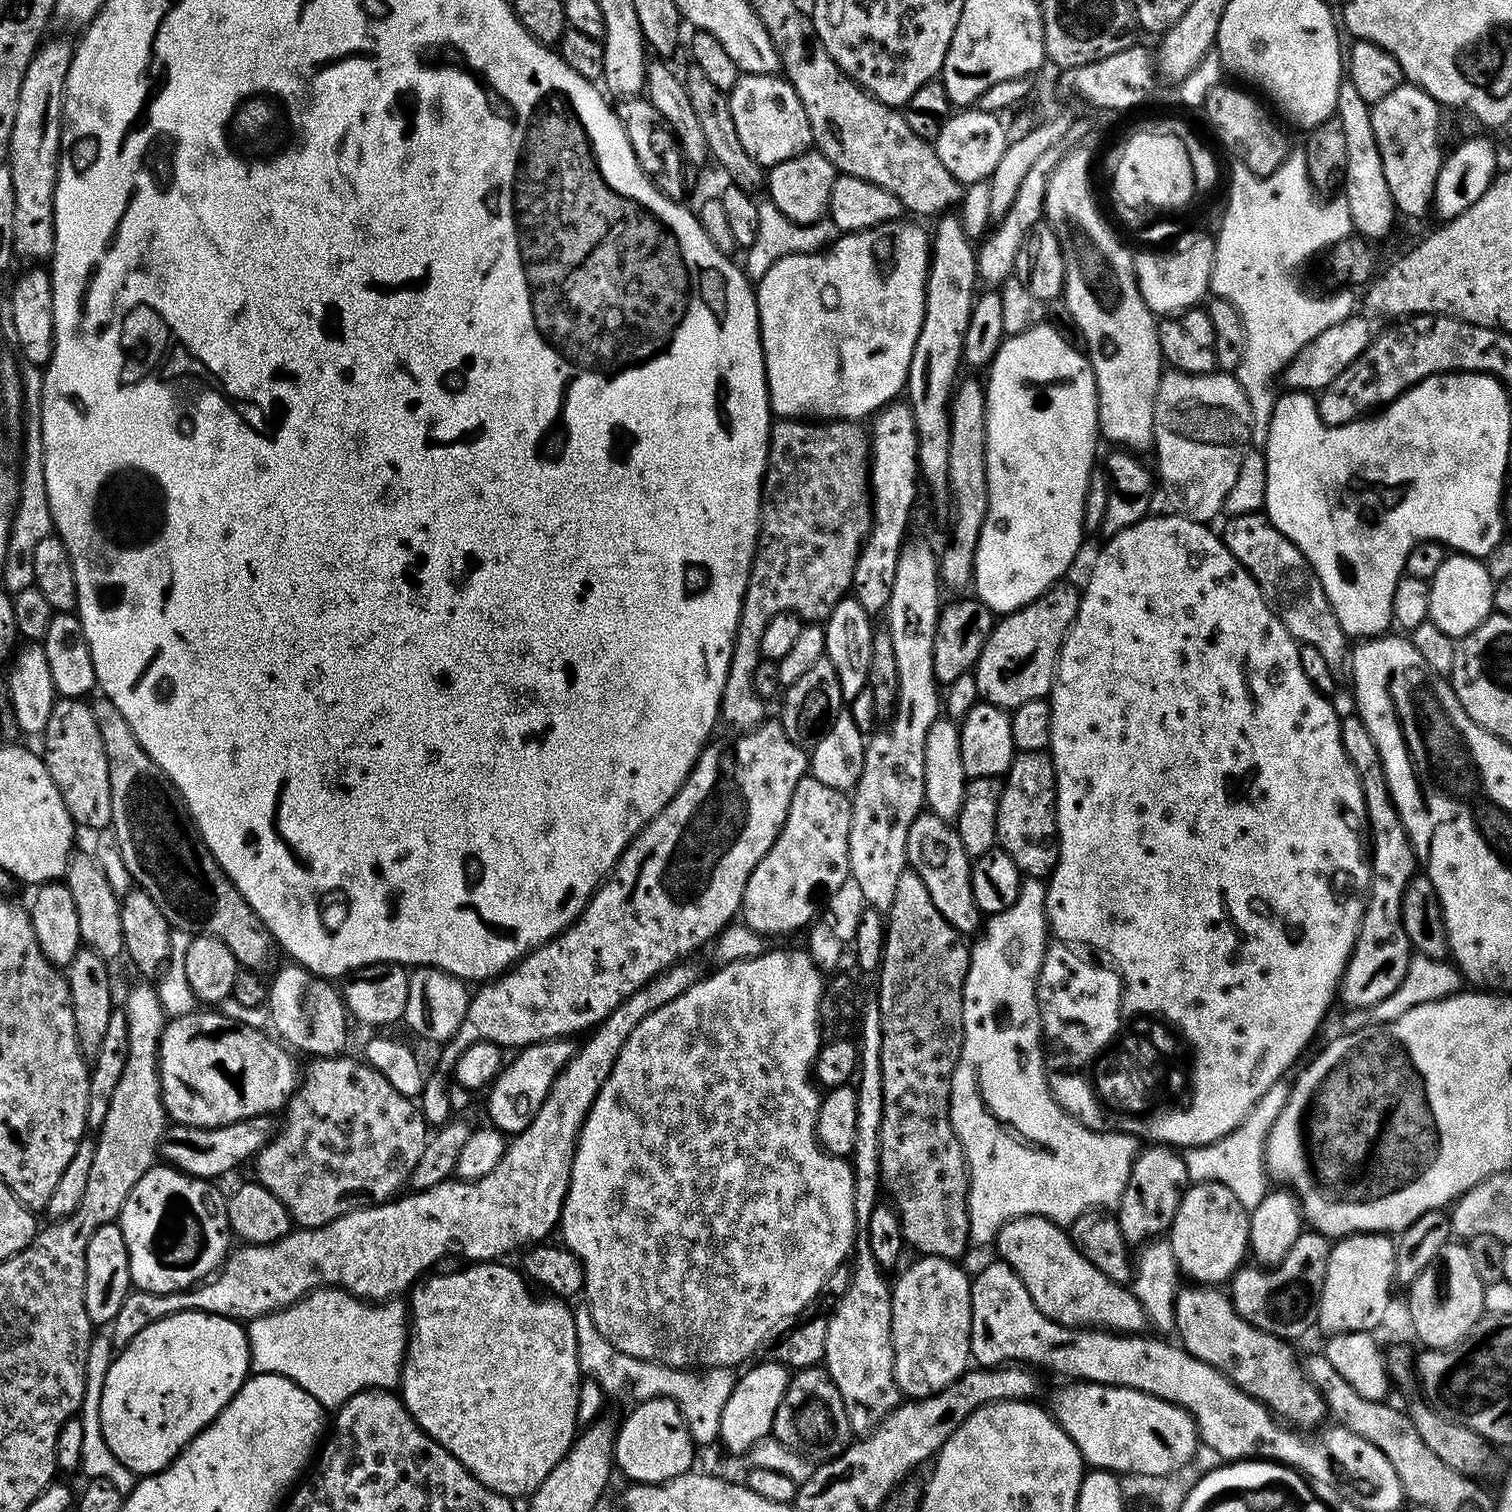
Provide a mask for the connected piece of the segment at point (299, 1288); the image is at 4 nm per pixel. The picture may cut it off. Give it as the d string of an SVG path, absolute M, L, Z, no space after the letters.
M692 958L685 959L650 978L650 982L634 990L630 998L618 1002L618 1006L610 1010L608 1017L583 1037L584 1045L581 1043L577 1047L570 1062L566 1062L564 1069L554 1078L552 1088L546 1094L538 1114L534 1114L530 1126L515 1133L507 1141L502 1158L498 1158L498 1166L494 1166L490 1174L477 1180L449 1178L433 1188L409 1191L409 1196L401 1195L383 1204L355 1208L352 1212L326 1222L326 1226L293 1230L273 1244L240 1246L237 1252L236 1249L229 1251L215 1275L195 1286L166 1292L129 1291L110 1325L113 1349L125 1348L131 1340L138 1338L138 1334L142 1334L142 1330L146 1330L146 1326L154 1326L154 1322L176 1312L209 1312L211 1316L247 1322L281 1308L288 1308L317 1288L326 1287L341 1287L351 1296L359 1296L365 1302L384 1302L395 1297L392 1295L403 1288L411 1289L425 1273L432 1270L427 1268L434 1267L444 1255L465 1256L465 1261L468 1262L496 1262L515 1248L523 1249L525 1246L535 1246L547 1241L551 1237L548 1235L555 1233L560 1223L560 1211L572 1181L572 1155L576 1153L576 1140L580 1137L580 1127L588 1117L598 1090L602 1090L606 1078L610 1078L610 1070L614 1070L618 1054L622 1054L626 1038L630 1038L630 1034L634 1034L634 1030L638 1030L641 1022L654 1014L654 1010L674 1002L674 998L690 990L690 986L702 979L702 971L694 961Z

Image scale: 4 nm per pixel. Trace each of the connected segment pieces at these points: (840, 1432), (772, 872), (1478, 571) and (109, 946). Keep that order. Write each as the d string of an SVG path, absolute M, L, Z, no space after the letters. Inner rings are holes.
M813 1366L799 1369L789 1379L786 1394L774 1414L771 1435L779 1444L785 1444L791 1452L794 1452L794 1446L798 1446L796 1453L800 1456L802 1456L802 1450L799 1450L802 1448L802 1430L806 1442L804 1457L813 1462L823 1462L841 1456L853 1439L854 1433L848 1421L846 1406L842 1402L842 1394L832 1381L827 1367ZM812 1446L818 1446L818 1450L814 1450Z
M810 774L794 786L786 822L766 858L754 866L746 882L739 915L750 930L775 938L787 932L807 929L813 923L816 907L823 905L849 876L852 802L848 792L840 792Z
M1463 554L1445 555L1438 574L1434 574L1428 585L1430 590L1430 610L1428 619L1442 630L1442 634L1453 638L1470 635L1482 621L1493 615L1492 590L1494 582L1488 573L1488 565L1483 559Z
M75 853L69 861L64 882L68 885L74 898L81 941L87 947L93 948L104 960L115 961L115 956L124 952L122 914L120 913L121 897L110 886L105 874L97 866L95 857L91 853Z

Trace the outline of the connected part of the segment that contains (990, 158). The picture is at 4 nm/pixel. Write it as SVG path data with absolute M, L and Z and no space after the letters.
M969 106L953 114L946 126L942 126L942 134L938 134L934 141L944 171L965 186L987 181L994 174L994 166L998 166L1010 143L1010 135L1000 120L1003 119L997 113L983 112L978 106Z

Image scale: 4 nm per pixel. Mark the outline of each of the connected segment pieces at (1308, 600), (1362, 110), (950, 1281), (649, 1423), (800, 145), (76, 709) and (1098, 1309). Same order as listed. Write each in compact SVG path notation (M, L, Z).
M1260 512L1233 516L1223 522L1225 523L1224 532L1222 531L1224 545L1254 578L1254 582L1262 590L1264 601L1272 607L1272 613L1280 619L1282 626L1286 626L1286 630L1297 645L1315 646L1333 670L1340 670L1343 664L1345 667L1350 656L1350 637L1342 630L1338 618L1334 618L1334 610L1326 598L1326 590L1322 590L1322 582L1318 582L1318 574L1314 574L1310 562L1306 562L1302 550L1298 550L1298 546L1294 546L1294 542L1290 542L1290 538L1286 538L1286 534L1282 534L1282 530L1275 528L1267 516Z
M1344 82L1338 90L1334 116L1342 122L1342 131L1346 134L1346 170L1342 181L1342 199L1350 210L1352 227L1369 242L1384 240L1391 234L1398 213L1390 194L1390 186L1386 182L1386 170L1382 170L1382 154L1378 154L1372 109L1369 104L1362 102L1358 90L1354 90L1352 84Z
M920 1256L892 1288L894 1378L908 1398L935 1396L970 1368L972 1286L959 1263Z
M655 1398L637 1403L632 1409L634 1409L633 1412L618 1424L614 1453L615 1467L619 1471L621 1468L629 1476L627 1479L637 1484L664 1484L667 1480L672 1480L676 1476L681 1476L683 1472L689 1471L693 1467L694 1443L677 1401L672 1398L667 1400Z
M750 72L742 74L736 79L736 85L728 92L730 114L734 118L734 126L738 130L738 139L746 154L754 158L761 166L781 164L798 154L809 151L813 147L810 118L806 118L806 110L789 80L780 74L765 74L763 72Z
M60 698L50 710L49 721L43 730L45 742L42 759L54 786L58 786L58 794L62 794L62 802L70 814L73 825L91 830L107 828L112 822L112 799L110 798L110 770L106 762L106 750L102 746L102 734L98 734L98 722L94 722L91 703L80 698Z
M1041 1219L1040 1232L1008 1232L1002 1230L994 1241L994 1249L1001 1261L1008 1264L1018 1274L1018 1278L1026 1286L1030 1298L1036 1308L1050 1319L1056 1320L1068 1328L1091 1328L1107 1330L1117 1334L1140 1334L1149 1327L1146 1314L1138 1302L1138 1298L1125 1285L1116 1284L1098 1266L1094 1266L1076 1248L1071 1235L1053 1220Z

